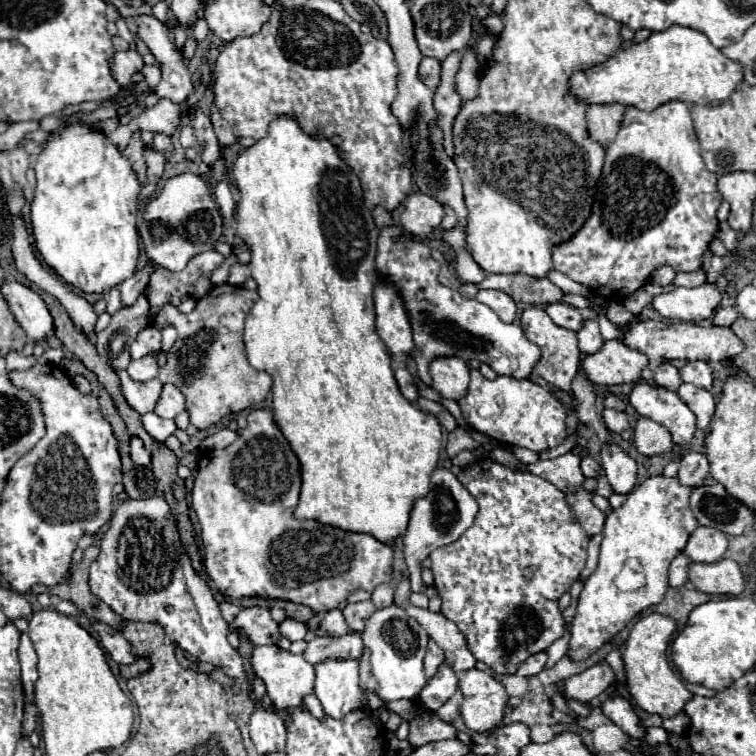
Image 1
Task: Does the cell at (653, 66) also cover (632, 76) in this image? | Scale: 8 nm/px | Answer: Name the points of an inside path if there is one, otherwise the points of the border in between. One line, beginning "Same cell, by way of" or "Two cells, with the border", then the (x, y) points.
Same cell, by way of (648, 73)

